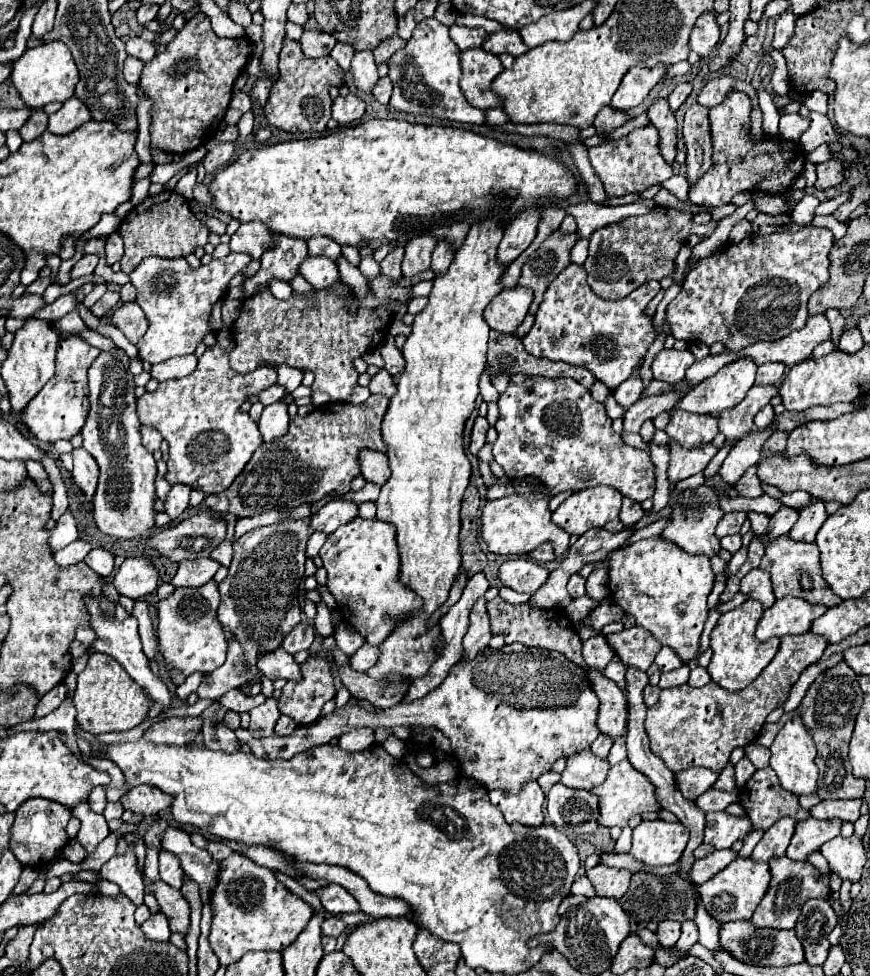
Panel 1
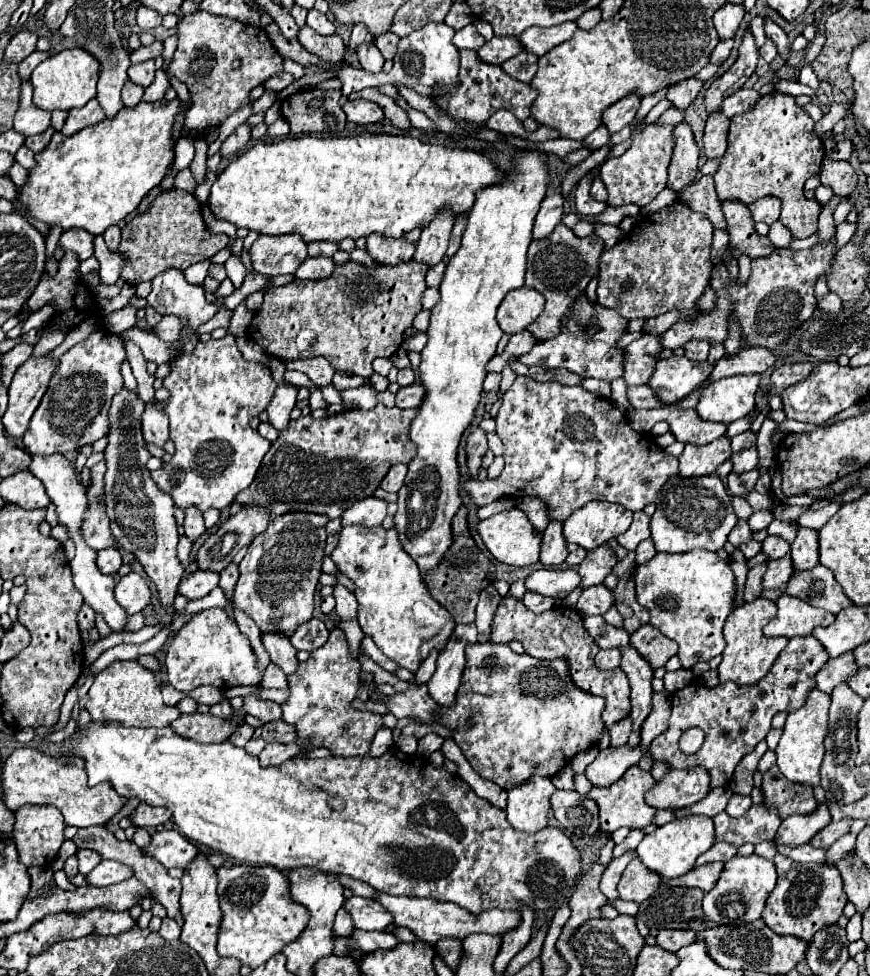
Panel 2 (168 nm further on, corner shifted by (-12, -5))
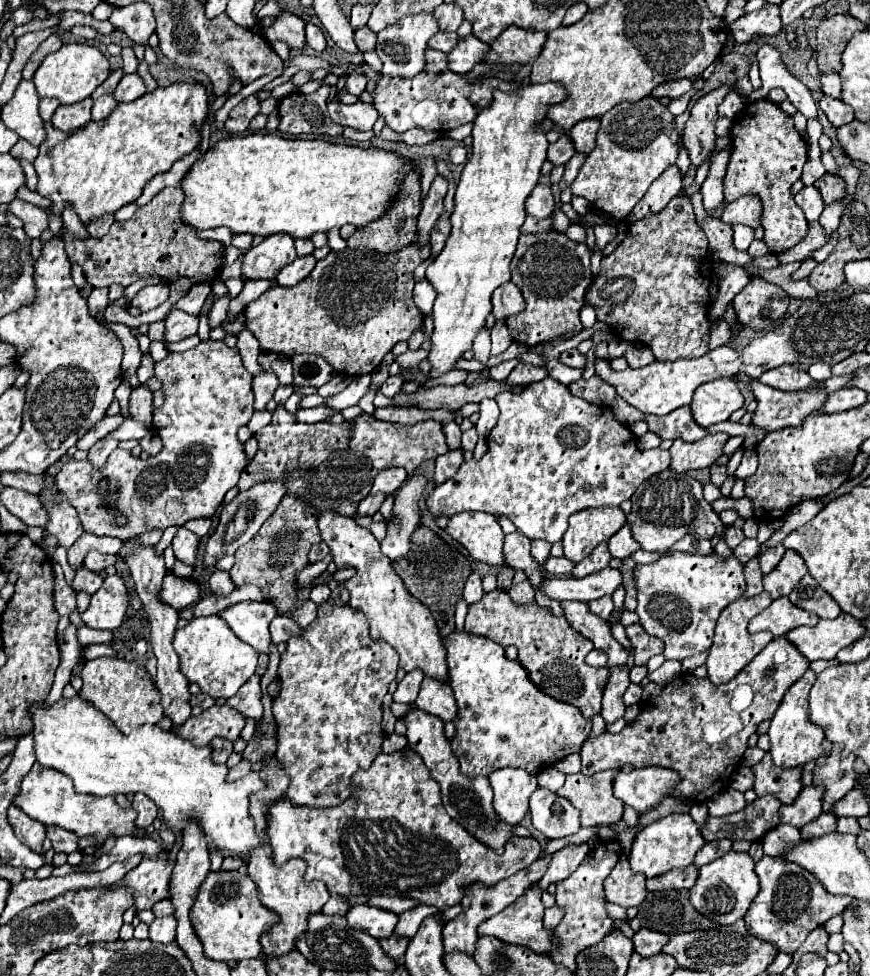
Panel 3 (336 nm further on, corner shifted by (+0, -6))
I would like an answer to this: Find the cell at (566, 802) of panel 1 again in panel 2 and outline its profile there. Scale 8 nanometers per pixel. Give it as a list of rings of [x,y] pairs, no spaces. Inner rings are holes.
[[[555,791],[549,799],[551,811],[559,825],[575,837],[593,835],[599,831],[599,815],[595,801],[577,791]]]

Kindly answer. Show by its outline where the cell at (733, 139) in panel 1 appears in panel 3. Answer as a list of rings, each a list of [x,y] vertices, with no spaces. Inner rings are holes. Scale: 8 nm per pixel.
[[[767,98],[749,102],[743,112],[739,112],[739,116],[733,120],[731,156],[723,178],[725,200],[733,202],[745,194],[755,194],[763,200],[763,240],[775,254],[793,248],[807,234],[807,220],[803,216],[803,210],[789,194],[789,188],[801,178],[805,162],[807,142],[795,130],[793,116],[785,114],[775,102]]]

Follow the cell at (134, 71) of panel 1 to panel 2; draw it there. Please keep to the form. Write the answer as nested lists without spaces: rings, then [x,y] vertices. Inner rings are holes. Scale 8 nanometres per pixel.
[[[131,81],[125,83],[123,87],[123,105],[125,107],[135,107],[143,97],[143,87],[135,87]]]

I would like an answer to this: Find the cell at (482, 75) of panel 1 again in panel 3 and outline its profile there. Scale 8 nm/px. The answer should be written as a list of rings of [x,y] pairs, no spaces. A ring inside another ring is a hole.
[[[427,50],[427,66],[421,74],[417,74],[411,80],[403,80],[403,78],[387,78],[383,76],[377,82],[375,88],[375,108],[381,116],[385,116],[385,124],[389,128],[393,128],[395,132],[405,132],[411,128],[423,128],[423,130],[435,130],[435,132],[449,132],[453,128],[459,128],[467,122],[473,122],[475,116],[483,110],[489,108],[489,104],[493,102],[493,92],[501,86],[501,80],[491,76],[491,78],[467,78],[465,74],[455,74],[447,68],[447,54],[439,52],[439,50]]]

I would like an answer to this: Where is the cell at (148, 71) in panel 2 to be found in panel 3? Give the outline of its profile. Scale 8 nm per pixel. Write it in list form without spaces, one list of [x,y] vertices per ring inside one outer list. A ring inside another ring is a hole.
[[[137,72],[125,74],[113,94],[115,94],[115,100],[119,100],[119,102],[133,102],[135,98],[145,94],[145,84]]]

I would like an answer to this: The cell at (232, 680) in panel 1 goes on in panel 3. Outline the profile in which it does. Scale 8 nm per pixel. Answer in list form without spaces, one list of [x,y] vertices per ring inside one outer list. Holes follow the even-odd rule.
[[[213,572],[213,576],[209,578],[209,586],[211,586],[211,590],[213,590],[213,594],[217,594],[217,596],[229,596],[233,590],[235,590],[235,586],[233,586],[233,582],[231,582],[231,578],[229,578],[229,572]]]

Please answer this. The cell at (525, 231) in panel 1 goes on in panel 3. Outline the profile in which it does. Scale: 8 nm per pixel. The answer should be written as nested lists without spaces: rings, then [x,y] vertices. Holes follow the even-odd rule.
[[[537,184],[537,188],[529,194],[529,198],[525,202],[527,214],[541,220],[541,218],[549,218],[553,208],[555,208],[555,202],[553,202],[551,188],[543,186],[543,184]]]

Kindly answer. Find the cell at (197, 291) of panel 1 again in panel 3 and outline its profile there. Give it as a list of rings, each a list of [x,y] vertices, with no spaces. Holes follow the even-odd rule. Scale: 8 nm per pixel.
[[[157,284],[157,286],[147,286],[143,290],[139,290],[133,298],[133,306],[137,306],[141,312],[149,312],[151,308],[157,308],[159,304],[163,304],[167,300],[167,286],[165,284]]]

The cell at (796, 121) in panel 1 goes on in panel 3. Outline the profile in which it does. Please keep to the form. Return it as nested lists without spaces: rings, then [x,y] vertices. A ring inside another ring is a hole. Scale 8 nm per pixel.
[[[823,96],[819,100],[819,108],[825,112],[827,120],[839,128],[839,126],[845,126],[853,120],[853,112],[851,112],[851,106],[849,104],[843,104],[841,100],[837,98],[829,98],[829,96]]]

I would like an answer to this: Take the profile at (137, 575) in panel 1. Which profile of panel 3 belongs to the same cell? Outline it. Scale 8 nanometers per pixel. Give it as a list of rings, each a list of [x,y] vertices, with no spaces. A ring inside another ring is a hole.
[[[115,574],[107,576],[103,586],[91,596],[89,608],[81,614],[81,620],[91,628],[115,630],[121,626],[129,608],[129,594],[125,582]]]

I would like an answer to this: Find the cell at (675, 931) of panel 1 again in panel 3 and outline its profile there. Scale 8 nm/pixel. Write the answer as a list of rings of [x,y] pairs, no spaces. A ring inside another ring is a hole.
[[[641,928],[635,936],[633,936],[633,944],[635,944],[635,952],[641,956],[653,956],[659,954],[661,948],[667,944],[669,936],[661,934],[661,932],[653,932],[653,930],[645,930]]]

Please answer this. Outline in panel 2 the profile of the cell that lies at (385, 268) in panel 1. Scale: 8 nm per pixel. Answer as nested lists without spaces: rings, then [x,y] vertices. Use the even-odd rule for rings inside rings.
[[[373,233],[367,237],[367,251],[377,263],[385,265],[395,265],[401,261],[409,261],[415,253],[415,243],[407,241],[405,237],[401,239],[391,239],[379,233]]]

